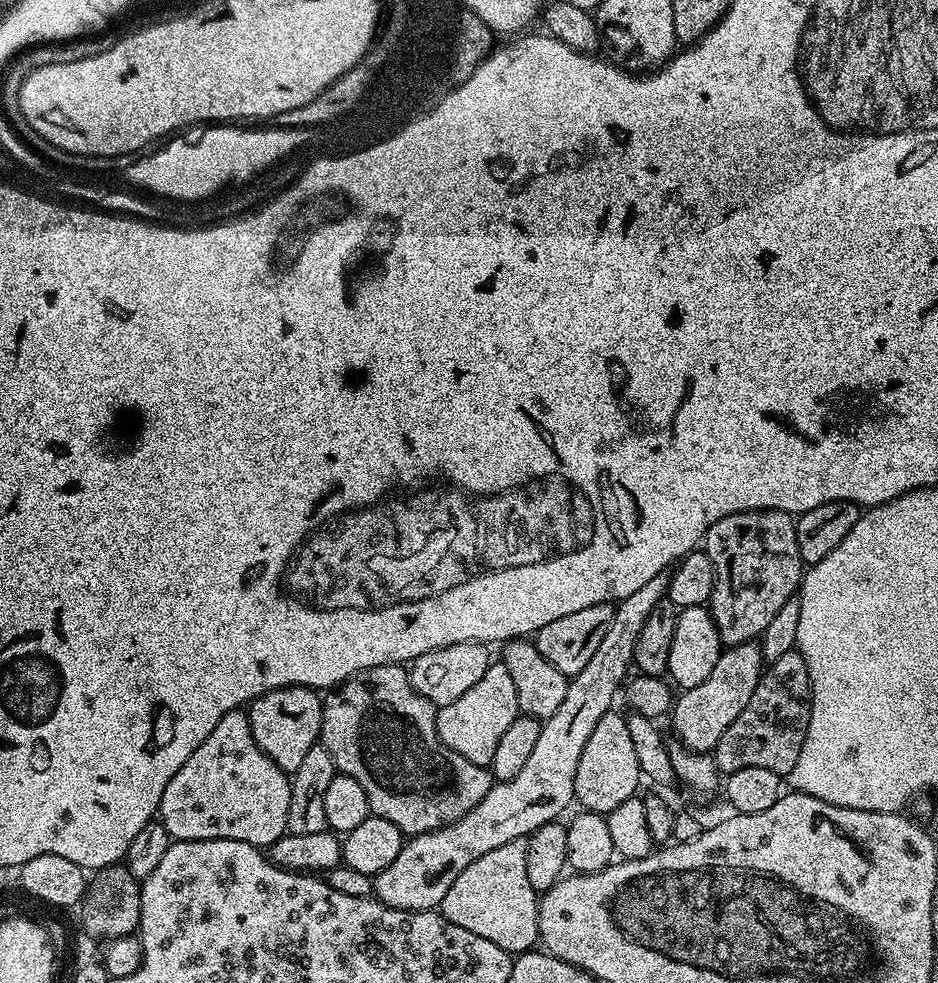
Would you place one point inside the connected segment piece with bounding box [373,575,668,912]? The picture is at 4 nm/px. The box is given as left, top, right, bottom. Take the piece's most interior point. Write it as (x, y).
(425, 868)

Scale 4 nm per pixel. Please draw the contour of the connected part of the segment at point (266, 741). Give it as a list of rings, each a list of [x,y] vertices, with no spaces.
[[[286,686],[270,690],[247,705],[246,711],[254,742],[258,742],[261,750],[286,773],[296,772],[310,746],[320,739],[324,702],[321,693],[315,688]]]

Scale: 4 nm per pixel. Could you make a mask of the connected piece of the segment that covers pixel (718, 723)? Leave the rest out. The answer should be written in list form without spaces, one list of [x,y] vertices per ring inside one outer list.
[[[759,643],[733,644],[721,651],[714,670],[710,670],[710,678],[706,678],[702,686],[683,689],[675,697],[670,713],[672,728],[676,731],[675,739],[690,752],[711,753],[718,746],[718,738],[726,734],[730,722],[734,722],[734,718],[742,714],[746,702],[750,702],[765,667],[766,661],[760,653]]]

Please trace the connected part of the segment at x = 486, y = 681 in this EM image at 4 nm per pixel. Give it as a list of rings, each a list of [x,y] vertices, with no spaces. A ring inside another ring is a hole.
[[[503,662],[489,664],[486,674],[462,694],[462,698],[454,698],[454,702],[441,704],[436,710],[436,729],[438,738],[454,754],[462,754],[466,762],[474,762],[474,766],[488,768],[494,754],[498,751],[498,742],[502,742],[502,734],[506,734],[510,722],[521,715],[518,706],[518,694],[514,690],[514,678],[510,678],[510,670],[506,670]]]

